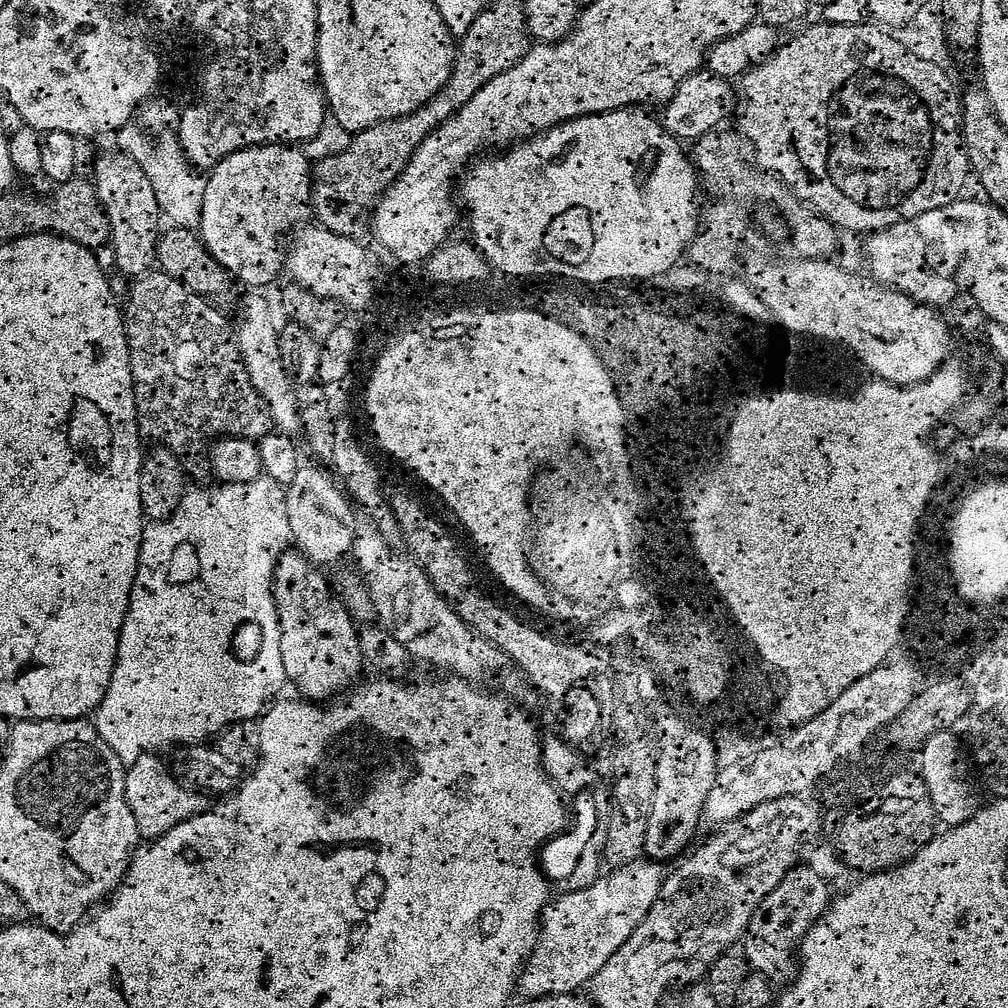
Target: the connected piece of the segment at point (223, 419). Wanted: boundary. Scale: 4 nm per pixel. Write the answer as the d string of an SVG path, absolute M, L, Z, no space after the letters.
M159 270L143 272L135 277L128 288L128 301L123 301L122 315L124 317L124 333L128 339L128 357L130 358L130 370L132 371L132 389L136 395L136 425L141 437L145 441L153 440L156 446L163 446L177 454L184 454L187 448L203 442L207 436L211 438L223 438L225 436L239 436L242 440L259 441L264 435L273 431L272 415L268 413L268 407L264 405L264 399L258 394L258 390L250 382L250 374L244 365L244 359L236 348L233 333L230 331L230 320L223 316L216 308L211 308L209 301L196 292L181 284L179 280L168 276Z

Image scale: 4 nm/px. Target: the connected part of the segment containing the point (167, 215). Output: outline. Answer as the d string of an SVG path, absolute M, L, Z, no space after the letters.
M125 126L115 133L115 147L125 152L150 178L150 186L154 186L154 198L158 198L163 219L177 228L199 229L202 214L202 194L206 194L206 179L193 165L188 163L180 145L175 139L151 140L139 127Z

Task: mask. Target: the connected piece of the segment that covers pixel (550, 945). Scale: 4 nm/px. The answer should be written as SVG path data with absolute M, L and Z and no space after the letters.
M641 858L626 864L622 864L611 869L608 880L599 878L593 882L592 885L586 886L584 889L574 889L572 891L561 891L561 896L549 899L548 903L544 905L544 911L541 912L539 923L542 927L539 929L536 937L536 944L532 947L532 953L528 955L527 960L524 961L520 975L518 977L518 992L524 998L533 998L536 996L549 996L550 994L558 994L559 992L576 992L580 987L587 985L592 977L598 974L598 970L602 970L602 966L606 966L606 962L610 958L610 954L614 954L614 950L618 950L618 946L622 946L622 942L626 942L626 938L630 938L630 934L634 934L634 930L646 918L646 914L654 906L654 902L658 898L660 888L664 884L664 877L666 875L665 869L656 860L651 858Z

